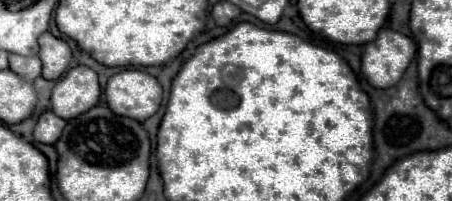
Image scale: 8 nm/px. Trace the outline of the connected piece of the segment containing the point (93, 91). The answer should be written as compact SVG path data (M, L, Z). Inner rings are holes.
M75 66L61 76L51 94L51 106L57 116L71 120L81 112L87 112L99 102L101 86L95 70L87 66Z

